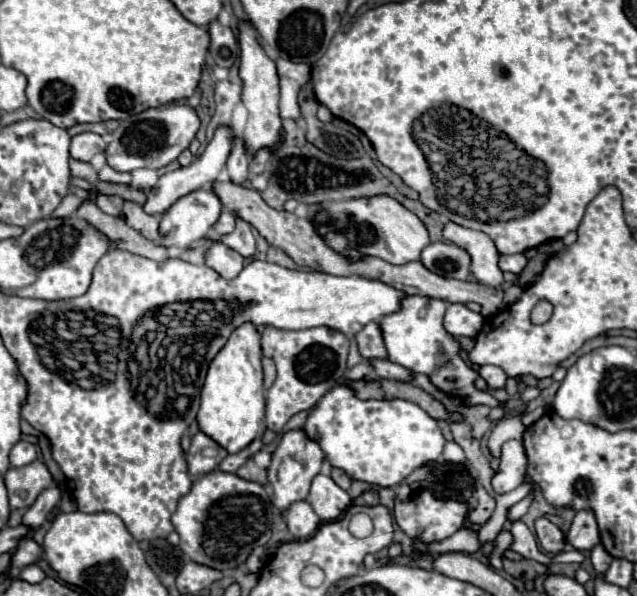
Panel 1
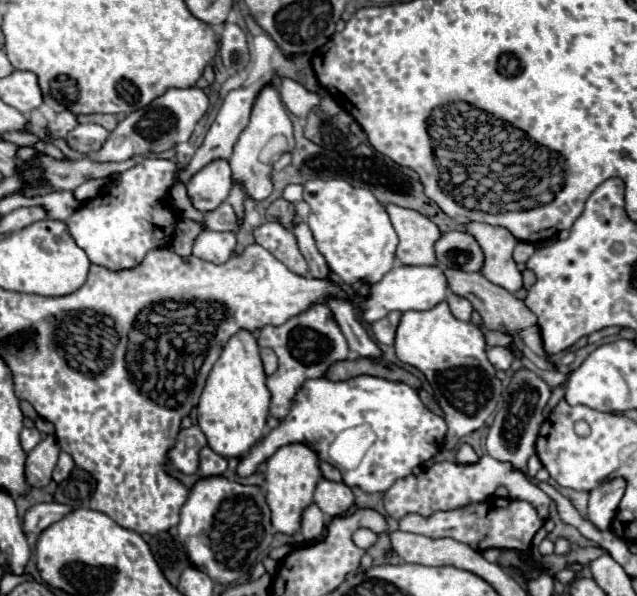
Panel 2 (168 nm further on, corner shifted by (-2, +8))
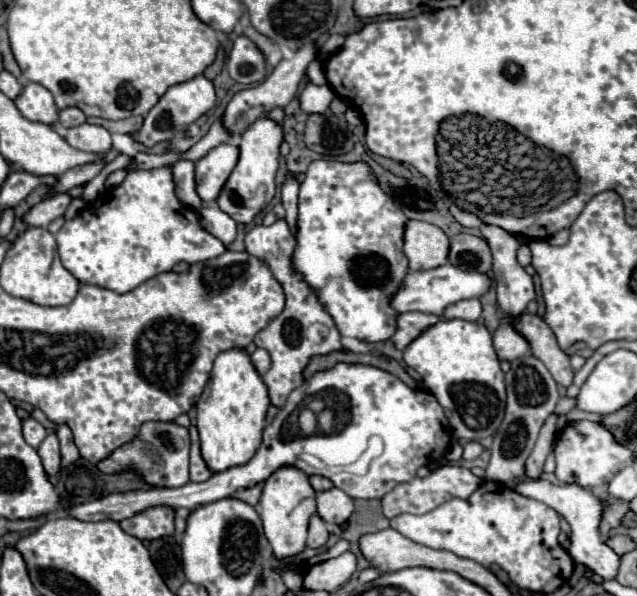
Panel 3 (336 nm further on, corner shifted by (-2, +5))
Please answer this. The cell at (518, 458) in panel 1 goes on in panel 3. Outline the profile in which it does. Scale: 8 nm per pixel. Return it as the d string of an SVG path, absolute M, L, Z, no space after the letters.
M442 465L440 469L432 471L426 477L416 477L412 481L396 485L388 495L382 497L382 513L384 513L386 519L392 519L392 517L396 517L400 513L424 515L424 513L436 509L446 499L452 499L452 497L470 497L472 491L478 489L480 481L482 481L480 477L472 475L468 469L464 469L460 465Z

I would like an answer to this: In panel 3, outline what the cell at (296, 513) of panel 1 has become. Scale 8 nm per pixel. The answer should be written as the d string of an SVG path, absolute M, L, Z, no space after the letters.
M314 515L310 521L310 529L308 529L308 547L320 549L326 545L326 541L328 541L326 523L318 515Z

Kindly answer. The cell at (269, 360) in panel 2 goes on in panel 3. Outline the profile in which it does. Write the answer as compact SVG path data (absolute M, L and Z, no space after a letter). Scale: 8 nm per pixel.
M256 349L256 351L250 355L250 359L252 359L252 365L256 367L256 371L258 371L260 375L264 375L264 373L268 371L268 365L270 365L268 351L264 351L264 349Z

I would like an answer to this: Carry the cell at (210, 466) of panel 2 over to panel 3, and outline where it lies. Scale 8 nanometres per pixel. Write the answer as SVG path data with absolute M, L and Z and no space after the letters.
M190 425L189 434L192 439L190 449L190 481L206 481L212 477L212 471L206 467L204 459L200 457L200 445L198 445L198 431L194 425Z

